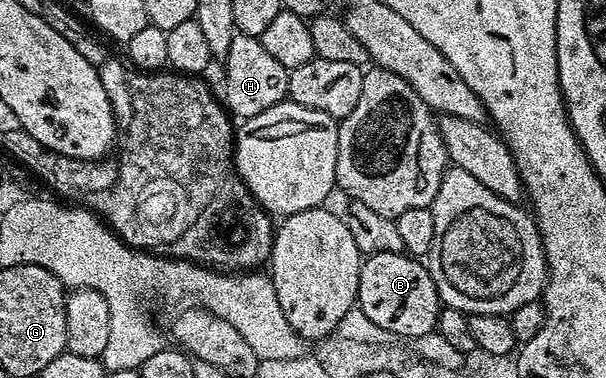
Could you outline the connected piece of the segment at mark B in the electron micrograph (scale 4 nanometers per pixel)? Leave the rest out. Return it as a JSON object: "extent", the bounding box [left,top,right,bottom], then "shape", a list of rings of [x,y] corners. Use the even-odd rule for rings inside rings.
{"extent":[357,251,441,338],"shape":[[[404,251],[373,254],[366,257],[359,266],[359,298],[357,307],[381,330],[385,330],[392,337],[408,336],[414,338],[421,334],[436,331],[439,323],[441,301],[437,294],[437,286],[431,277],[431,269],[422,259],[416,258]]]}

